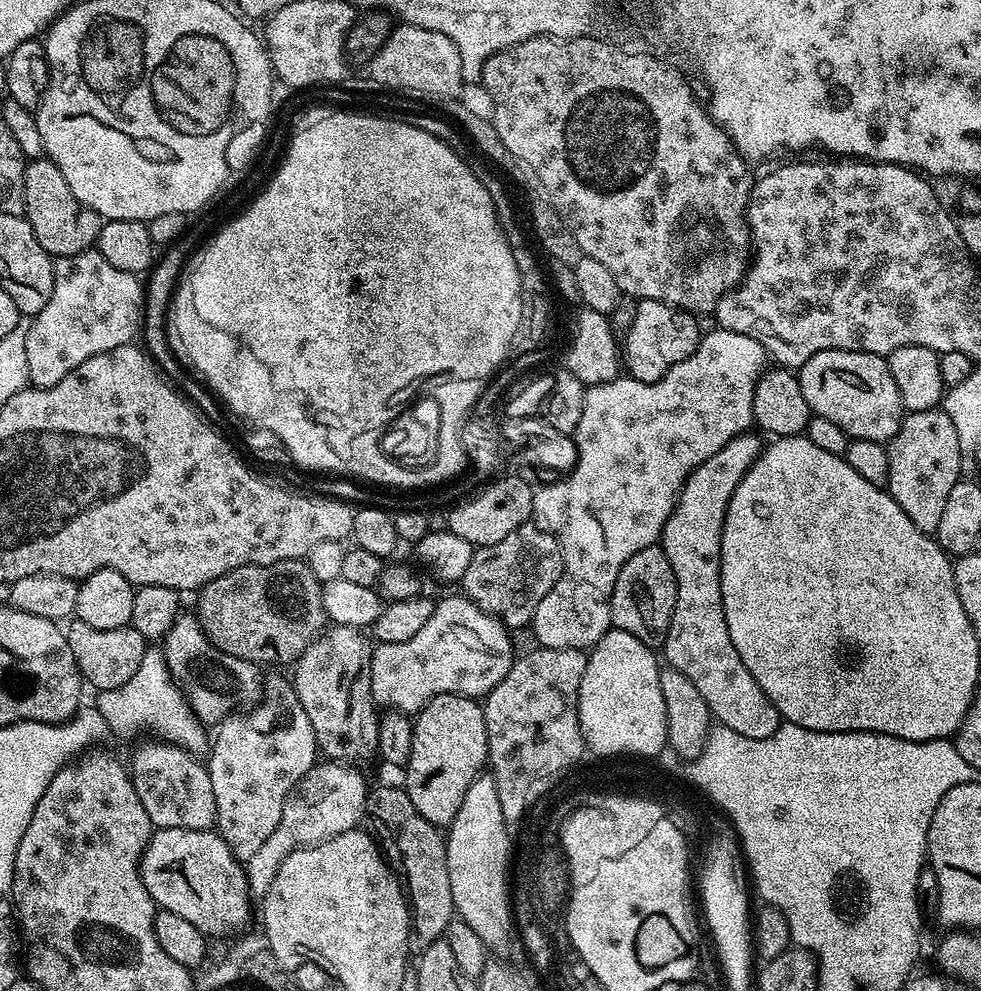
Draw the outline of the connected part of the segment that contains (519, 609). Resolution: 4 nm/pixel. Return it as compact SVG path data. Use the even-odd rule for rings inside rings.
M529 522L518 526L518 530L512 531L511 534L506 534L502 542L481 544L473 551L470 566L466 566L462 592L483 612L495 616L505 628L509 630L527 629L534 618L534 610L538 610L538 602L542 602L542 598L550 594L550 590L558 582L563 569L564 555L555 536L547 528L542 528L535 522Z

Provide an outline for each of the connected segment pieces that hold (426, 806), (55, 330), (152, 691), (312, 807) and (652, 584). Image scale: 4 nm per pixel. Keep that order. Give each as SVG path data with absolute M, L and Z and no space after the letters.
M454 694L435 696L425 708L415 713L412 725L414 742L410 750L410 758L403 773L403 787L410 802L418 806L418 814L437 826L451 825L458 810L462 806L462 798L466 798L466 790L470 790L470 782L485 771L488 764L488 735L484 721L484 709L473 697Z
M89 250L73 256L61 256L53 263L52 269L54 290L50 294L50 302L42 306L37 316L31 317L26 334L28 379L37 388L49 388L62 382L66 374L82 366L86 358L94 358L94 354L106 354L118 346L133 343L141 331L144 315L144 284L141 277L134 272L118 270L118 266L110 266L100 252Z
M152 646L145 651L134 678L130 678L126 686L118 686L118 690L106 690L95 698L97 700L94 700L94 707L102 714L102 718L106 718L110 730L117 737L152 732L148 734L161 741L177 744L187 752L200 754L200 751L205 751L205 725L201 724L200 719L192 712L184 693L172 679L163 651L159 647Z
M317 762L297 782L292 793L288 795L288 801L282 806L282 818L278 818L278 826L274 826L274 834L270 834L270 838L266 838L266 842L262 842L259 850L255 854L250 854L246 862L248 890L253 897L262 898L266 895L274 882L274 874L278 874L278 866L282 866L284 859L294 850L308 848L311 844L320 844L323 840L329 840L343 832L353 831L359 825L356 823L360 819L362 821L365 819L370 784L364 781L362 773L355 772L352 768L355 767L344 762Z
M659 543L646 546L646 550L638 550L634 558L622 565L618 582L614 582L611 601L612 628L615 631L634 634L638 642L653 650L663 649L676 605L676 579L670 558L666 558Z

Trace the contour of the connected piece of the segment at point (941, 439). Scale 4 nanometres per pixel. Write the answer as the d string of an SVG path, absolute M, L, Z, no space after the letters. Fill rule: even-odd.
M939 407L908 412L900 424L898 434L894 434L886 447L890 458L887 492L892 495L894 502L898 502L898 506L902 506L906 518L910 518L918 530L936 533L946 497L962 478L962 449L958 442L958 430L954 430L954 422L950 422L948 415Z

